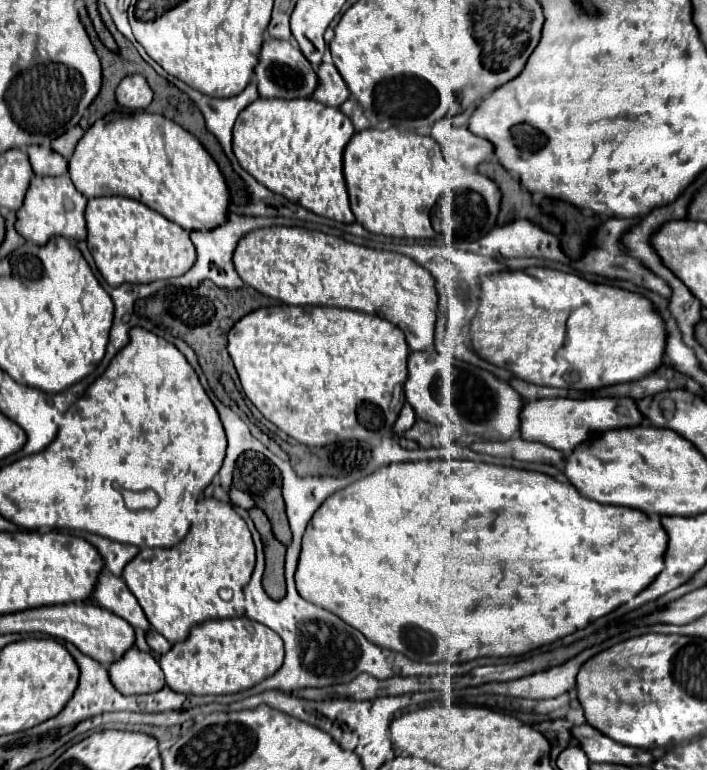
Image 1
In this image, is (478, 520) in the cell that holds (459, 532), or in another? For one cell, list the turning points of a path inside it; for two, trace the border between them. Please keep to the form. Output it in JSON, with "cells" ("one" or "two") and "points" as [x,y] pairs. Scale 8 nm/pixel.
{"cells":"one","points":[[467,526]]}

